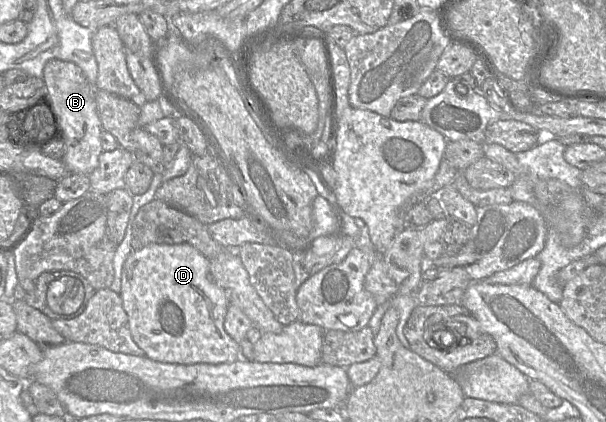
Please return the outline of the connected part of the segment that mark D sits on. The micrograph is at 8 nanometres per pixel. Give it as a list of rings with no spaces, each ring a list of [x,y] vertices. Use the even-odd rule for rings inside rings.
[[[153,243],[133,250],[123,265],[120,295],[133,340],[148,358],[180,364],[232,363],[241,359],[240,344],[224,328],[228,296],[210,278],[210,260],[191,244]]]

